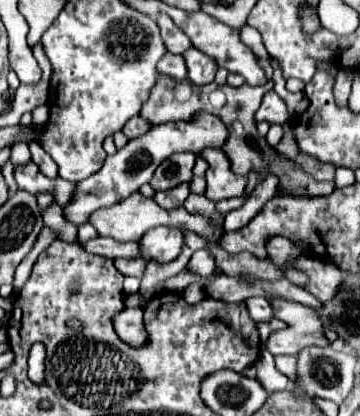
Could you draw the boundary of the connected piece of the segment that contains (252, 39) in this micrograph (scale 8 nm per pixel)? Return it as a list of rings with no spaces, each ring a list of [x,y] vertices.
[[[249,24],[241,26],[241,28],[239,28],[239,34],[241,34],[241,40],[245,40],[245,42],[255,50],[261,68],[267,72],[267,78],[271,78],[271,64],[269,64],[269,56],[265,54],[265,46],[263,46],[263,42],[261,42],[261,34],[259,34],[255,28],[251,28]]]

